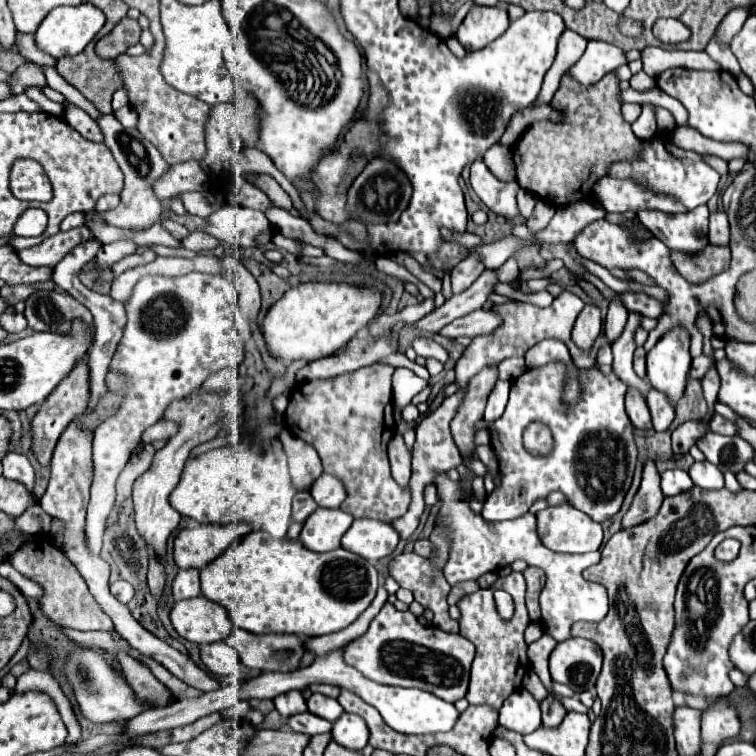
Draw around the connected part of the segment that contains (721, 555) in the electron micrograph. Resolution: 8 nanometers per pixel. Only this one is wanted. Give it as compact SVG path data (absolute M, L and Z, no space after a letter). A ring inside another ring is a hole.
M726 539L714 549L714 557L718 561L722 561L722 563L730 563L730 561L734 561L738 557L738 551L740 551L740 543Z

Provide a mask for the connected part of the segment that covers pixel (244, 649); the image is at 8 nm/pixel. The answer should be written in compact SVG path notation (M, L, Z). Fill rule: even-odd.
M232 627L226 643L240 653L246 667L260 671L296 671L306 651L298 635L256 635L240 627Z

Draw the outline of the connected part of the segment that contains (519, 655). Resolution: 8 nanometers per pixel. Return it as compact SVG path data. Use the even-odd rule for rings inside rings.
M510 573L506 577L498 577L498 581L492 587L466 595L458 603L462 611L460 635L470 639L476 647L476 657L474 657L472 675L470 675L470 689L466 695L470 705L490 705L492 709L498 711L504 699L510 697L522 685L522 677L526 675L526 669L528 669L524 629L530 625L530 617L524 605L524 593L526 593L526 583L522 573ZM496 589L508 591L514 599L514 615L508 621L500 619L496 611L496 603L494 603Z

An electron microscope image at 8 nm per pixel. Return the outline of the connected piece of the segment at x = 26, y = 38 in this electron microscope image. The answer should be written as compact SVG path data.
M17 32L15 43L18 51L22 53L22 57L26 57L28 61L32 61L36 65L44 65L44 67L56 67L56 59L48 57L42 49L38 49L34 35Z

